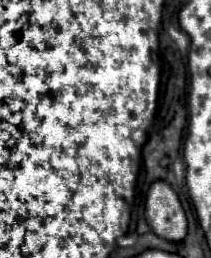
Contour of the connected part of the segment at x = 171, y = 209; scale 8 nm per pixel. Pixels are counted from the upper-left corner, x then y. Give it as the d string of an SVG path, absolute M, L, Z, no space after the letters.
M163 180L153 182L147 192L145 220L157 236L169 242L181 242L187 236L187 218L183 206L175 190Z

